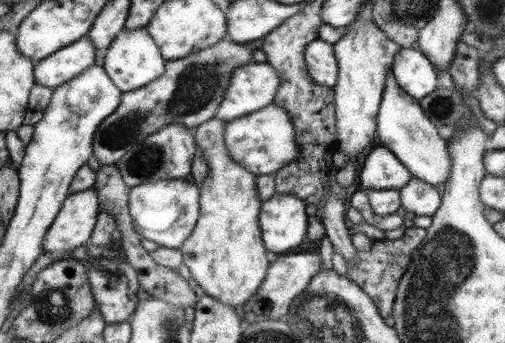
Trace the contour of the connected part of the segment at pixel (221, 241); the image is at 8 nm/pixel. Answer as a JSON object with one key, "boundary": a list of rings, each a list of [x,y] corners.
{"boundary":[[[211,118],[209,121],[203,123],[201,126],[195,130],[195,138],[198,139],[198,145],[202,155],[205,157],[207,166],[209,167],[210,173],[207,175],[205,180],[202,180],[201,190],[201,217],[199,218],[197,228],[194,233],[190,235],[187,242],[179,250],[183,254],[184,266],[192,274],[193,280],[201,287],[203,294],[231,307],[237,307],[239,305],[245,305],[255,294],[258,293],[259,288],[266,281],[265,274],[267,274],[267,268],[269,267],[269,262],[267,262],[267,256],[265,256],[265,246],[263,246],[262,240],[262,228],[259,227],[259,213],[262,212],[262,201],[258,198],[258,187],[257,187],[257,175],[253,174],[249,170],[245,170],[242,166],[230,157],[229,150],[226,149],[225,143],[225,122],[222,120],[217,120],[216,118]]]}

